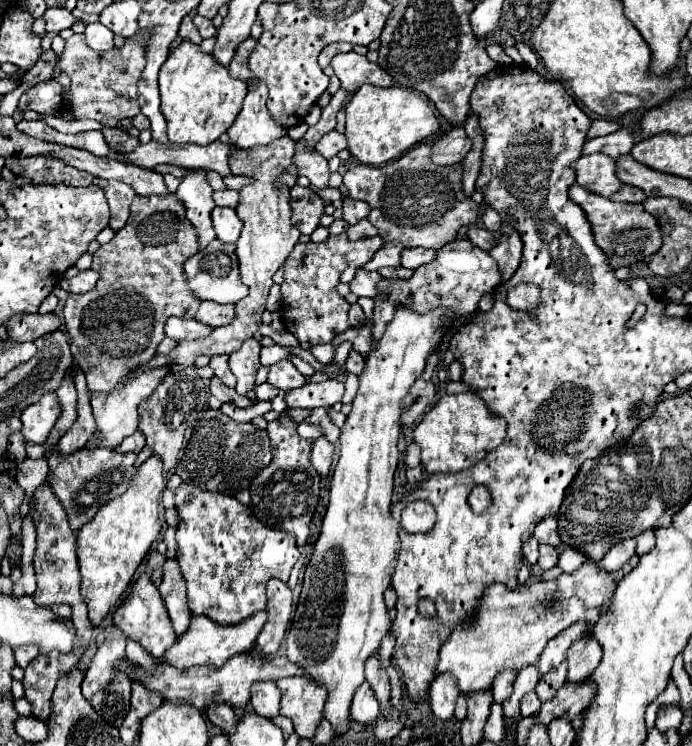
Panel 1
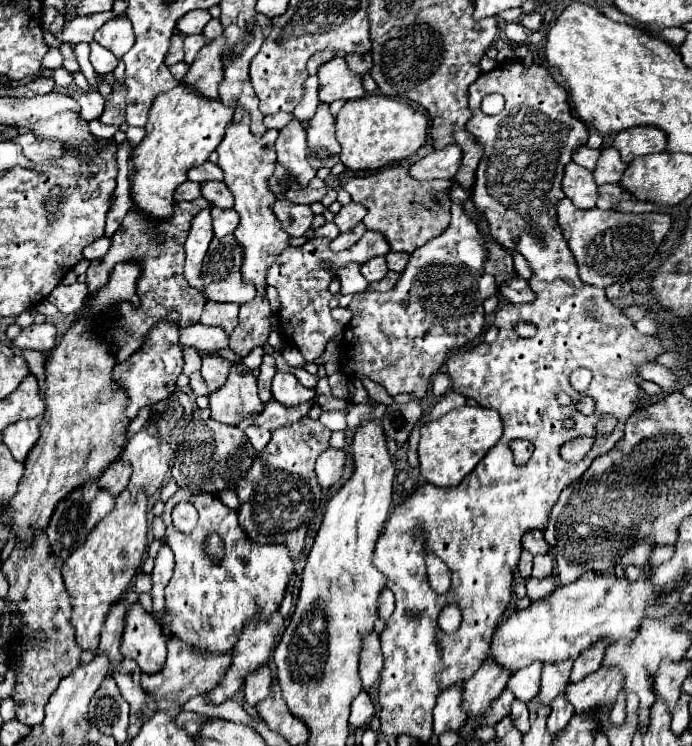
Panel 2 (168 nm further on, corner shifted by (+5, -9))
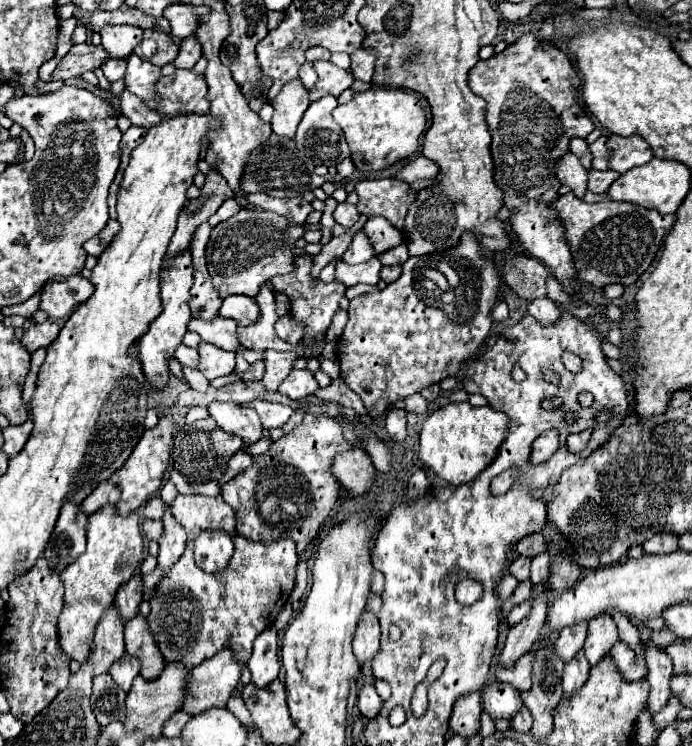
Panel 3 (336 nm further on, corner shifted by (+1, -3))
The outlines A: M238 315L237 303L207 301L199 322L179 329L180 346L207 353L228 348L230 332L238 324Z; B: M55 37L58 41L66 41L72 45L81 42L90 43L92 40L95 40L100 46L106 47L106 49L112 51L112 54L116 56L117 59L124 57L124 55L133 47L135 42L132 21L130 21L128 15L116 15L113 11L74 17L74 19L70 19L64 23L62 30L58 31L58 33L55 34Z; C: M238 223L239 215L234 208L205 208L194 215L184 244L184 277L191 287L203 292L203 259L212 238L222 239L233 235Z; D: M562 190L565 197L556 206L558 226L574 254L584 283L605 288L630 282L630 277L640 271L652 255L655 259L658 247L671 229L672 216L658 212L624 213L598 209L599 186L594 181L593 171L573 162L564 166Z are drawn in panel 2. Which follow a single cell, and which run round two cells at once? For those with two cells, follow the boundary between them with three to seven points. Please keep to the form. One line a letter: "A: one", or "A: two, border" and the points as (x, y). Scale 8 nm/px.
A: two, border (199, 322), (219, 326), (228, 336)
B: two, border (117, 15), (110, 17), (94, 33), (93, 39)
C: two, border (211, 208), (210, 220), (213, 237)
D: two, border (565, 197), (577, 208), (595, 207)

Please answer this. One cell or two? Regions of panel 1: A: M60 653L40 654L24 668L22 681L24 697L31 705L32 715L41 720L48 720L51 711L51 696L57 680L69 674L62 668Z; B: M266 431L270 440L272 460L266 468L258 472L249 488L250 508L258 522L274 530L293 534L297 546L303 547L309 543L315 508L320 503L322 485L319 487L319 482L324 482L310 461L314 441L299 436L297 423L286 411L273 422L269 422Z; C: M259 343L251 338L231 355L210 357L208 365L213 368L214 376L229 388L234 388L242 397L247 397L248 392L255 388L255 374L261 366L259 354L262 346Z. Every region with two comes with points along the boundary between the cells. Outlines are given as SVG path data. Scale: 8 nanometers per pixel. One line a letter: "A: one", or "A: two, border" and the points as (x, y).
A: one
B: one
C: two, border (229, 355), (227, 362), (228, 368), (235, 378), (234, 387)

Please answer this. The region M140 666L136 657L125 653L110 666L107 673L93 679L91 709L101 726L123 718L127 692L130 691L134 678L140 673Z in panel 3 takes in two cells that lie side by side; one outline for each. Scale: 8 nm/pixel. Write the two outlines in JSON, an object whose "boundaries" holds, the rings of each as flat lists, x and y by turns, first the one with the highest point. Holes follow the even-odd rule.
{"boundaries":[[[125,653,120,660,110,666,108,675,112,677,113,681,115,681,123,691,129,692,134,678,140,673,140,666,140,661,136,657]],[[107,673,97,675,93,679,93,692,91,693,91,709,96,721,101,726,116,722,123,718,125,713,125,700,127,692,113,681]]]}

